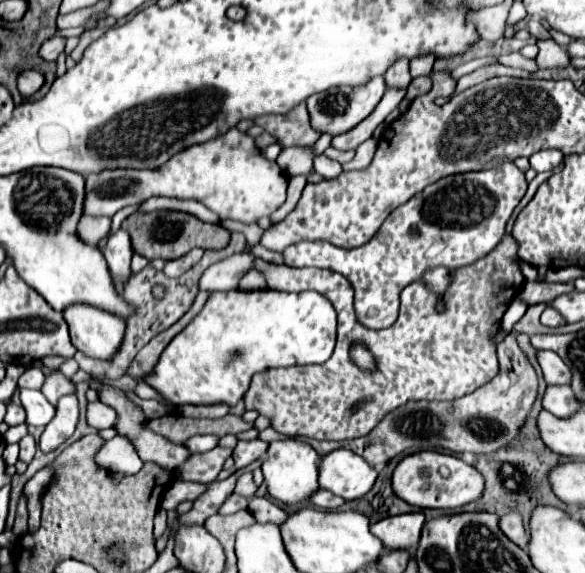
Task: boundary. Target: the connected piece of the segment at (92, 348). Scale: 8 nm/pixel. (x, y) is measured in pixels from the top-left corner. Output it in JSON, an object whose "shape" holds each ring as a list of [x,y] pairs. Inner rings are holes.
{"shape":[[[72,305],[64,311],[72,343],[88,357],[108,361],[120,351],[126,323],[124,319],[88,305]]]}

